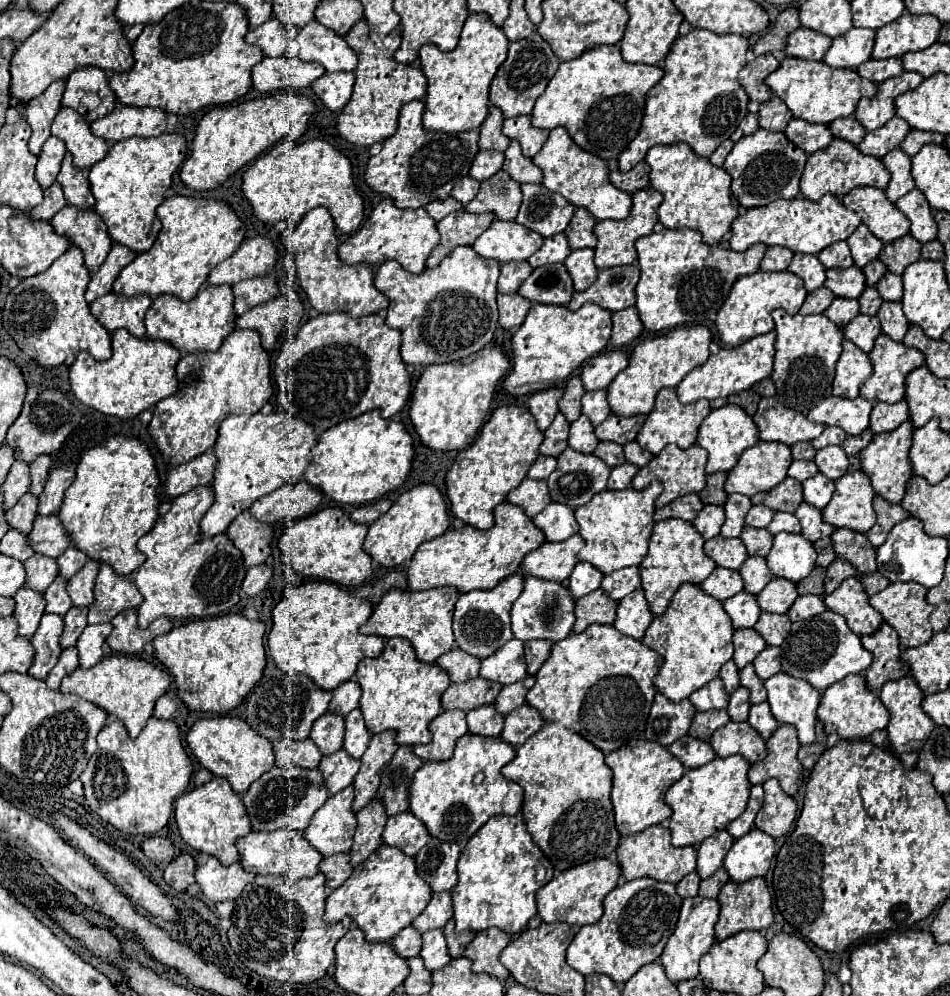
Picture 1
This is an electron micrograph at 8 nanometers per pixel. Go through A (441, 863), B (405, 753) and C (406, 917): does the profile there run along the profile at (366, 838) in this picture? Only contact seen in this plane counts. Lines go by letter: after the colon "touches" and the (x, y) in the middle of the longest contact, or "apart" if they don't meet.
A: apart
B: touches (382, 805)
C: touches (368, 856)

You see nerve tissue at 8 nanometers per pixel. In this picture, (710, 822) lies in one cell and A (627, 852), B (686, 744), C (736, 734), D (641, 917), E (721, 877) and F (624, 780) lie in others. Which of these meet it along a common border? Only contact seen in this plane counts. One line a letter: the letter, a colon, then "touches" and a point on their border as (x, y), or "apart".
A: touches (675, 845)
B: touches (701, 765)
C: touches (733, 755)
D: apart
E: apart
F: touches (666, 792)

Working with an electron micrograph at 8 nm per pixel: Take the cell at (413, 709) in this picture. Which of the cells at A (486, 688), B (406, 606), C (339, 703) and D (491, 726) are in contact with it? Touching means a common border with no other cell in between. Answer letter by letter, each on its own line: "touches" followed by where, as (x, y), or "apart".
A: touches (442, 696)
B: touches (411, 646)
C: touches (360, 690)
D: apart

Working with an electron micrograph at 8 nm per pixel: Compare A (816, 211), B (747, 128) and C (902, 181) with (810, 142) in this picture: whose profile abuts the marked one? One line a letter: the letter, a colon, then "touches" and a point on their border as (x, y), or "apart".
A: apart
B: apart
C: apart

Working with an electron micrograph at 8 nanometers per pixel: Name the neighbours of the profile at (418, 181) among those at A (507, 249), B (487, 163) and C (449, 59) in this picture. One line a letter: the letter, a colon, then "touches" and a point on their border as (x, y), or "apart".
A: apart
B: touches (472, 161)
C: touches (437, 131)

